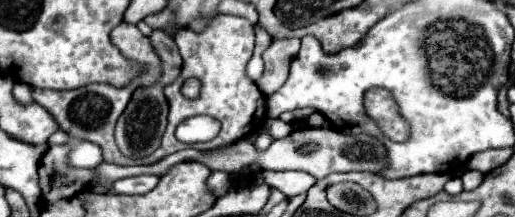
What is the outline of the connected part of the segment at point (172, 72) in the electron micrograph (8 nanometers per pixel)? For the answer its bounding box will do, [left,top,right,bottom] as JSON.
[151,28,183,84]

